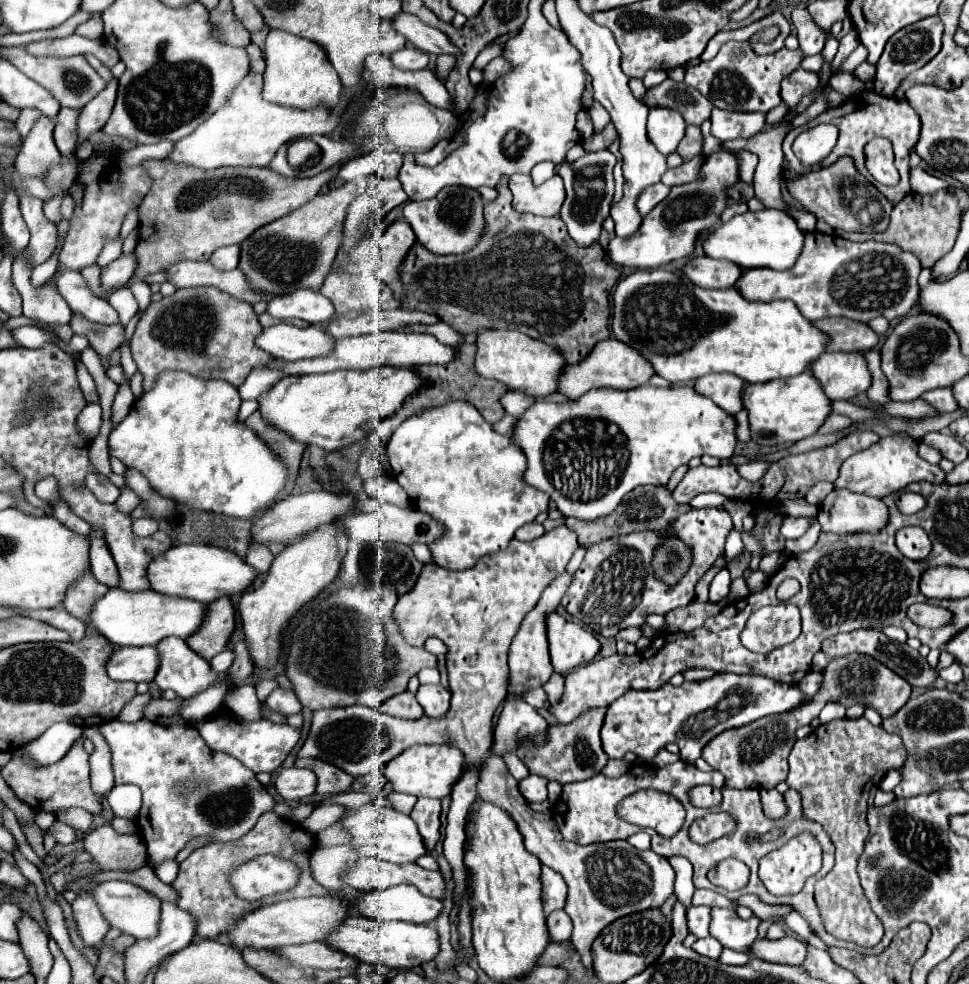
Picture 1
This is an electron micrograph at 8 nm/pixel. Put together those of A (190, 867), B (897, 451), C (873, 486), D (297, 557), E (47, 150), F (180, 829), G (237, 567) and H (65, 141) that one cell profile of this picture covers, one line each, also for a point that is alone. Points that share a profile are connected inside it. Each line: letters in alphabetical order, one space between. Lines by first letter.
A
B C
D
E
F
G
H

